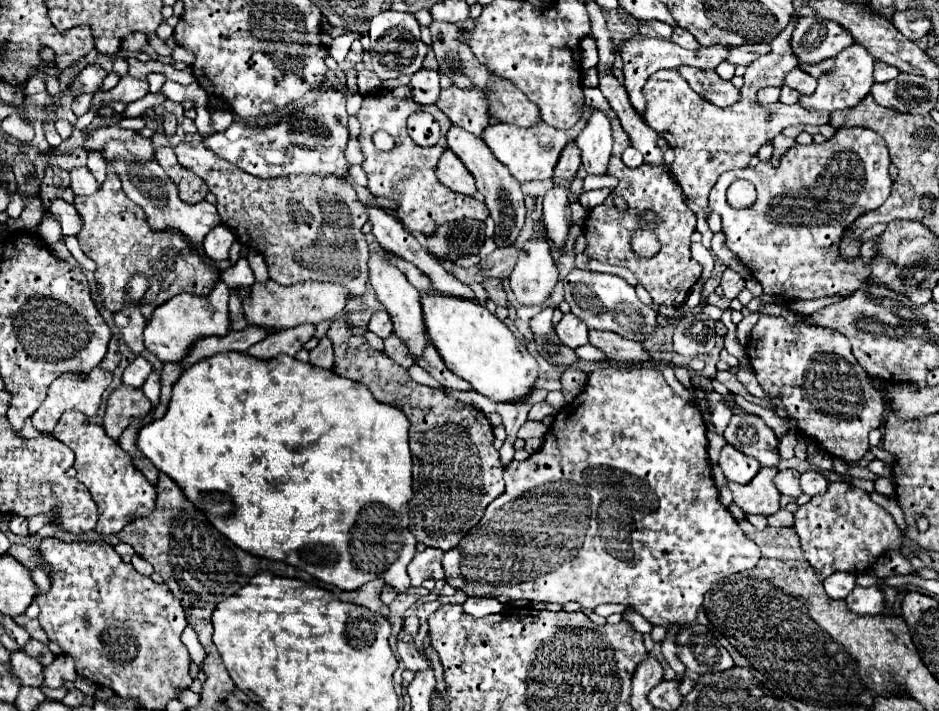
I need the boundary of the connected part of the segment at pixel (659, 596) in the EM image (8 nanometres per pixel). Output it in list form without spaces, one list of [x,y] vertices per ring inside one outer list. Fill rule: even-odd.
[[[633,366],[633,368],[599,368],[591,372],[583,392],[567,406],[563,406],[549,426],[543,446],[539,452],[531,454],[523,462],[511,462],[505,466],[505,492],[495,498],[483,518],[461,538],[461,542],[443,554],[443,572],[447,584],[455,590],[465,592],[467,596],[497,598],[501,604],[511,600],[529,600],[541,604],[559,604],[577,602],[583,610],[593,610],[599,604],[625,604],[631,610],[643,614],[653,626],[671,626],[671,624],[691,624],[703,604],[705,592],[719,580],[731,574],[755,568],[761,558],[761,550],[753,540],[749,540],[739,528],[731,512],[719,502],[719,492],[713,482],[709,456],[707,456],[707,426],[703,422],[701,410],[695,402],[685,402],[679,394],[671,390],[661,372],[653,366]]]

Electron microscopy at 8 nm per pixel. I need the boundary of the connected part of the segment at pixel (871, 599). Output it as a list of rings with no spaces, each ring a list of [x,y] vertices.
[[[855,586],[853,592],[845,598],[845,602],[855,614],[881,614],[881,612],[885,612],[885,596],[883,596],[881,588],[877,588],[877,586],[871,586],[871,588]]]

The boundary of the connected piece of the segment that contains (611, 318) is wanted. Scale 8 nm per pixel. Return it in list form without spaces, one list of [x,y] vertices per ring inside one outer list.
[[[571,270],[565,280],[565,300],[571,306],[571,312],[579,316],[589,328],[597,330],[609,330],[619,336],[631,338],[631,340],[643,340],[643,316],[639,310],[645,310],[645,304],[637,300],[635,288],[629,286],[623,278],[615,274],[599,274],[599,272],[587,272],[587,270]]]

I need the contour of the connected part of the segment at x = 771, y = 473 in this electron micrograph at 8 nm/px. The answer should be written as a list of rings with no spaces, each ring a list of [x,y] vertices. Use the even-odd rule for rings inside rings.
[[[761,468],[759,474],[751,480],[751,484],[727,484],[733,492],[733,502],[743,508],[747,514],[759,514],[759,516],[773,516],[779,512],[779,490],[773,484],[777,470],[773,468]]]

